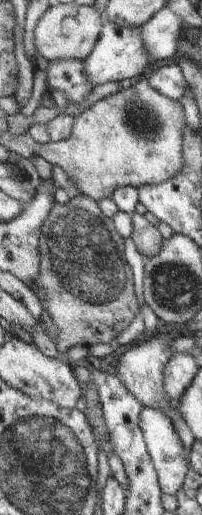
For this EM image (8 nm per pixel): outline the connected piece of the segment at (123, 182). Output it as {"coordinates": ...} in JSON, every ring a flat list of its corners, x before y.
{"coordinates":[[142,77,130,82,118,93,99,99,74,116,73,128,68,139,39,144,28,133,18,140,23,149,18,154,25,158,29,153,39,155,53,166,61,167,65,174,73,179,82,194,98,201,110,198,113,191,120,186,138,189,141,185,161,184,180,174,185,166,183,131,186,125,181,103,162,95]]}

